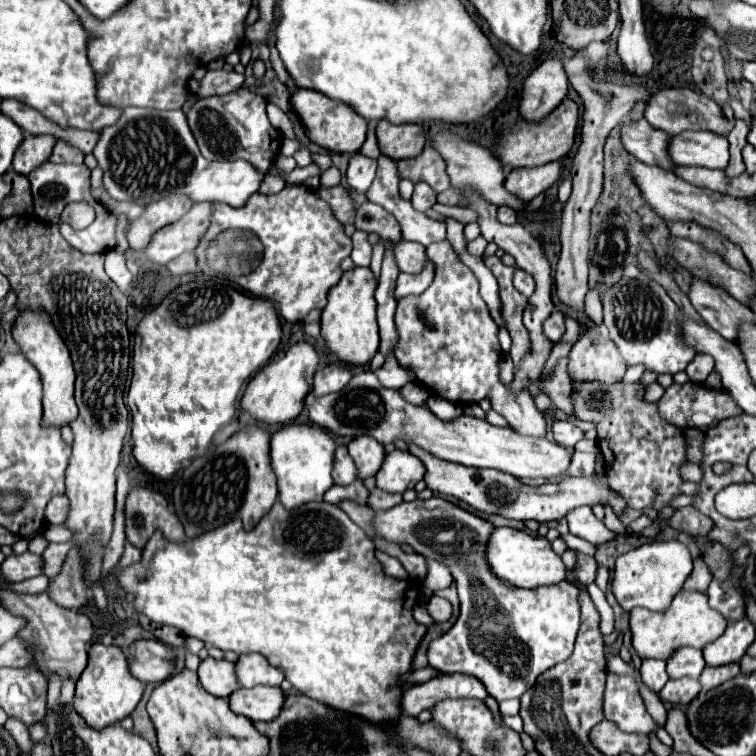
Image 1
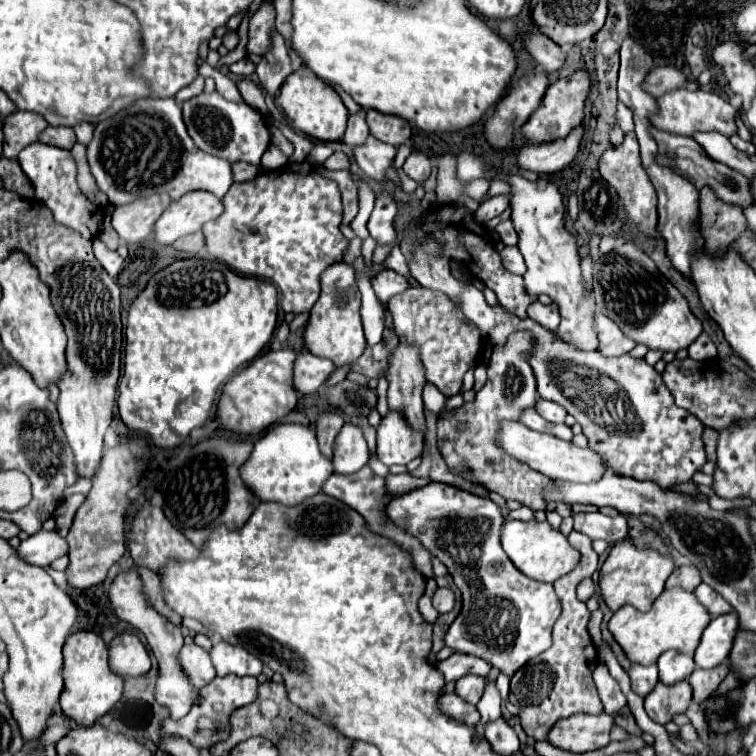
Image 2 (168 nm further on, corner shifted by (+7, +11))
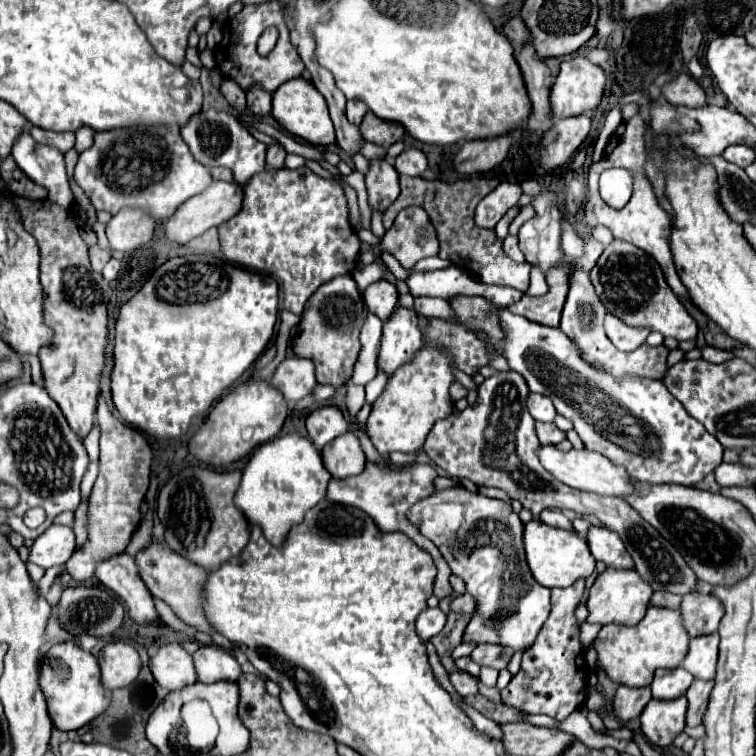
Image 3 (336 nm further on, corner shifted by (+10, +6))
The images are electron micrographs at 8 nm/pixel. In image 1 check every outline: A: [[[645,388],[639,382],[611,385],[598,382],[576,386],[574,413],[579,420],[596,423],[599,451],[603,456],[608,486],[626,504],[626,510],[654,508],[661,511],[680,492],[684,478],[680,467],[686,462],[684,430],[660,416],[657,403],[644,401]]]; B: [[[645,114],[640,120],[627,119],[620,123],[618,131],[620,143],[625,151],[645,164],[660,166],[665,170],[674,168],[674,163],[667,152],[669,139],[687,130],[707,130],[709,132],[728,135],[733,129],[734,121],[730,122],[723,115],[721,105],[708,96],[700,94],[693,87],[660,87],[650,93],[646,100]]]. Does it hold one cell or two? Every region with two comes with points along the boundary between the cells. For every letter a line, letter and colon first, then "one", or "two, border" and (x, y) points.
A: one
B: two, border (644, 117), (652, 127), (661, 129), (669, 137)

